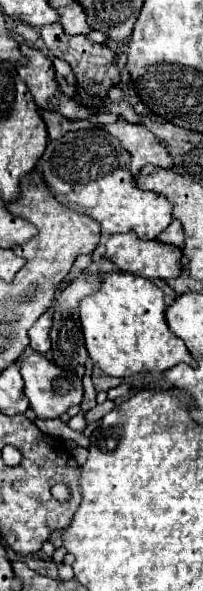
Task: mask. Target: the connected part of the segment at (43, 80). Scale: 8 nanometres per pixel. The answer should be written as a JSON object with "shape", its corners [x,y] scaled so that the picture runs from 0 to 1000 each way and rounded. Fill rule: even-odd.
{"shape":[[[103,74],[103,91],[113,91],[113,102],[84,108],[84,122],[94,122],[94,129],[123,135],[123,142],[143,146],[143,152],[153,152],[153,159],[163,159],[163,166],[172,166],[172,173],[182,173],[192,183],[291,190],[291,193],[330,196],[340,203],[433,203],[468,213],[562,208],[591,201],[586,196],[557,191],[463,193],[448,186],[429,186],[429,183],[379,179],[369,169],[330,166],[330,162],[300,156],[300,149],[291,149],[291,142],[281,142],[281,135],[271,135],[261,102],[251,102],[232,91],[212,91],[202,85],[153,81],[153,78],[133,78],[133,74]]]}

